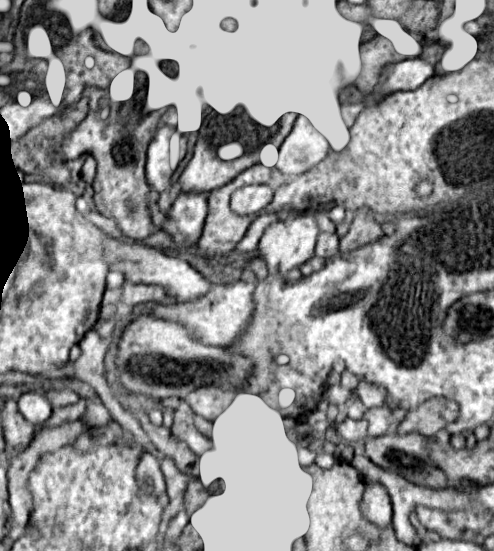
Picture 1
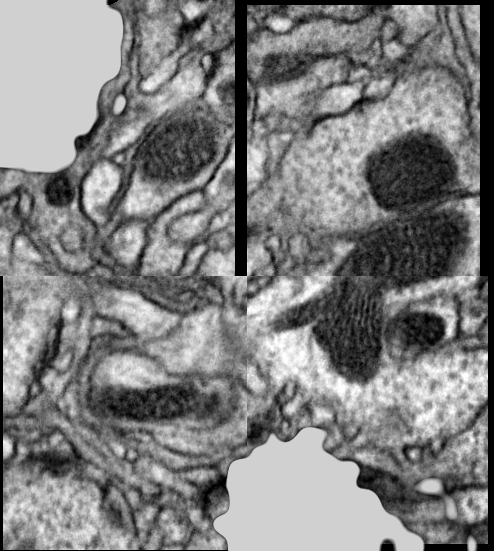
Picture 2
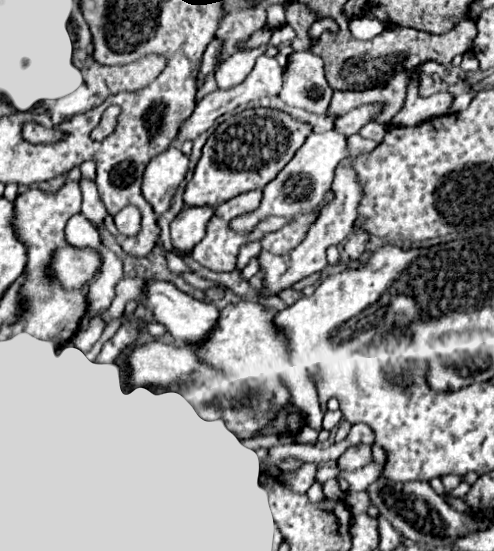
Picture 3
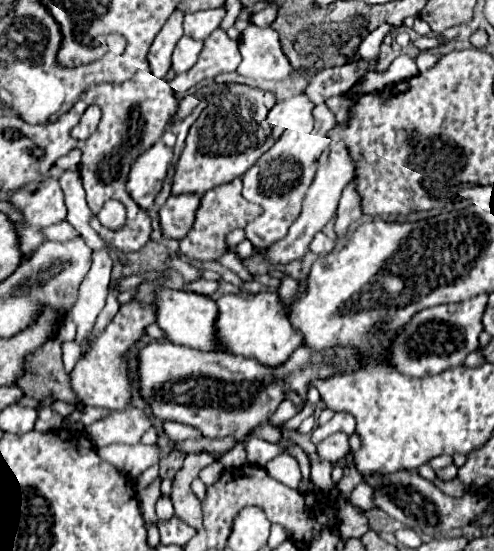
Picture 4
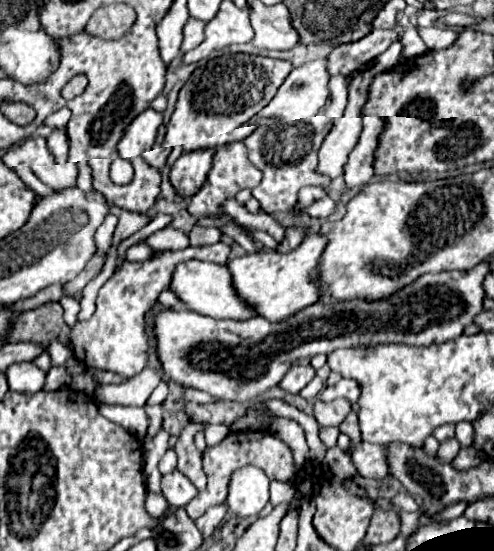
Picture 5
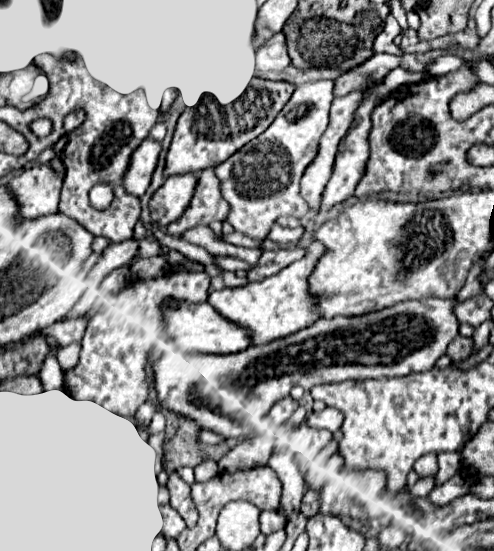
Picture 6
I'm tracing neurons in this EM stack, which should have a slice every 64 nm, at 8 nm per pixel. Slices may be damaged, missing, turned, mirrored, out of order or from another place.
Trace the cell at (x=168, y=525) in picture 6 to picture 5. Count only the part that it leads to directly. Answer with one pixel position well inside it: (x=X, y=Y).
(x=177, y=489)

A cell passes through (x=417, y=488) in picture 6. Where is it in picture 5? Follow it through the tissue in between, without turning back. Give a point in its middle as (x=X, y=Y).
(x=449, y=448)

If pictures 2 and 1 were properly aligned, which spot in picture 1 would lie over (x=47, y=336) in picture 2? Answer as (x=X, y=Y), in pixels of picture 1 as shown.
(x=90, y=300)

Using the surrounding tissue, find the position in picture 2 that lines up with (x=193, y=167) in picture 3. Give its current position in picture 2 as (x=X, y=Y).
(x=130, y=177)

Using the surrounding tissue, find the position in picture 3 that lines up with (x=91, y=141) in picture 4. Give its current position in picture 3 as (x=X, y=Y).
(x=111, y=143)

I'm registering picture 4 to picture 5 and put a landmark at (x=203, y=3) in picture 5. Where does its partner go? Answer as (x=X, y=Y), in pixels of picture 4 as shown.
(x=193, y=29)

